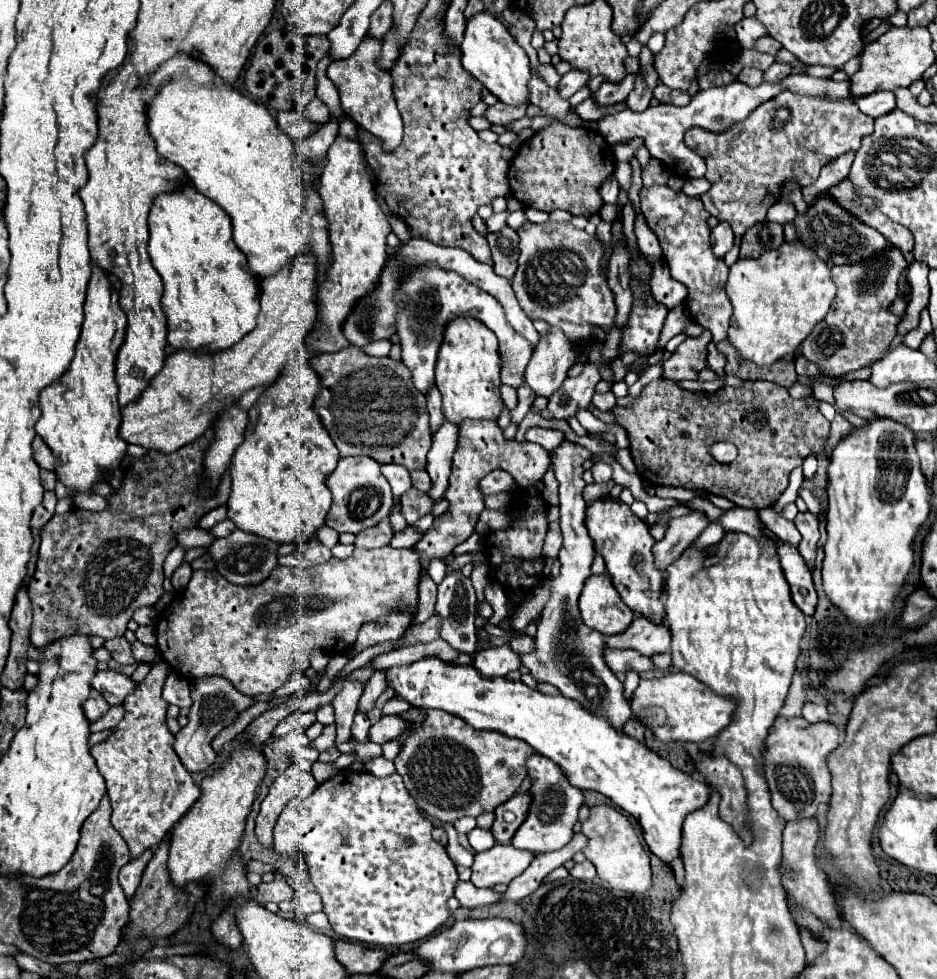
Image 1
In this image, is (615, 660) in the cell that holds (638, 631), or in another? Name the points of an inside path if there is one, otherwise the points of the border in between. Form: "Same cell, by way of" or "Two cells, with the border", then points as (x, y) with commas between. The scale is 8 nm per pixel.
Two cells, with the border (605, 646), (616, 649), (633, 649), (634, 651), (637, 651), (638, 653), (641, 653), (642, 655), (645, 655), (646, 657), (650, 658)

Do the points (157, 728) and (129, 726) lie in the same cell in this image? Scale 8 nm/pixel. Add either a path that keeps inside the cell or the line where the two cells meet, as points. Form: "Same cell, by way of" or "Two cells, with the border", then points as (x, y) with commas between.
Same cell, by way of (144, 722)

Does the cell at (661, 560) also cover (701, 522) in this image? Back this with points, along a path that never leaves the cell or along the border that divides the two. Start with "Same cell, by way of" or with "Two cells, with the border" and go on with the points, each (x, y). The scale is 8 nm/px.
Same cell, by way of (665, 560)

